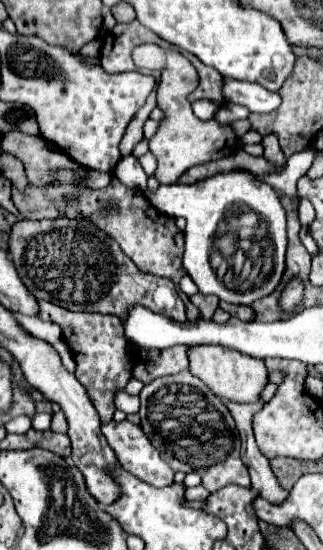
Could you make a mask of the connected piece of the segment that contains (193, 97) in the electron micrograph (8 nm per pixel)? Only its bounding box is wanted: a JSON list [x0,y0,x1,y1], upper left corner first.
[188,54,224,106]

